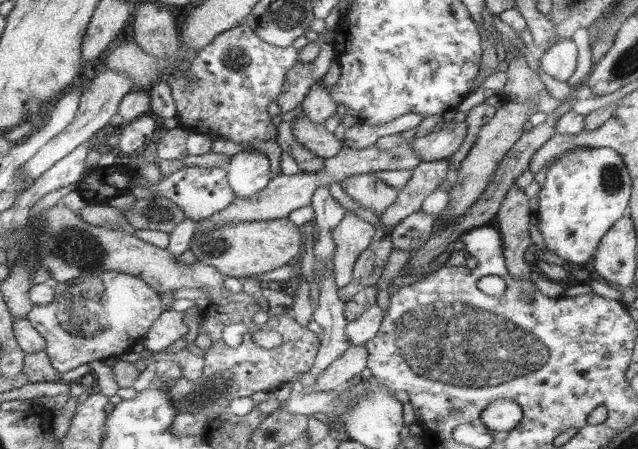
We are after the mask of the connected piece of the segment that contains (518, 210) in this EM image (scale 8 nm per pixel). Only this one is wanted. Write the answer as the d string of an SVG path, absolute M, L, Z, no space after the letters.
M516 184L510 188L505 199L502 201L498 212L496 213L496 218L498 218L498 230L501 231L502 242L504 243L504 254L505 263L509 267L510 274L513 274L519 281L522 279L528 279L534 283L535 280L530 279L530 265L526 263L525 253L533 244L531 239L530 229L533 228L530 224L530 216L532 212L530 207L528 207L528 197L523 189L518 189Z

